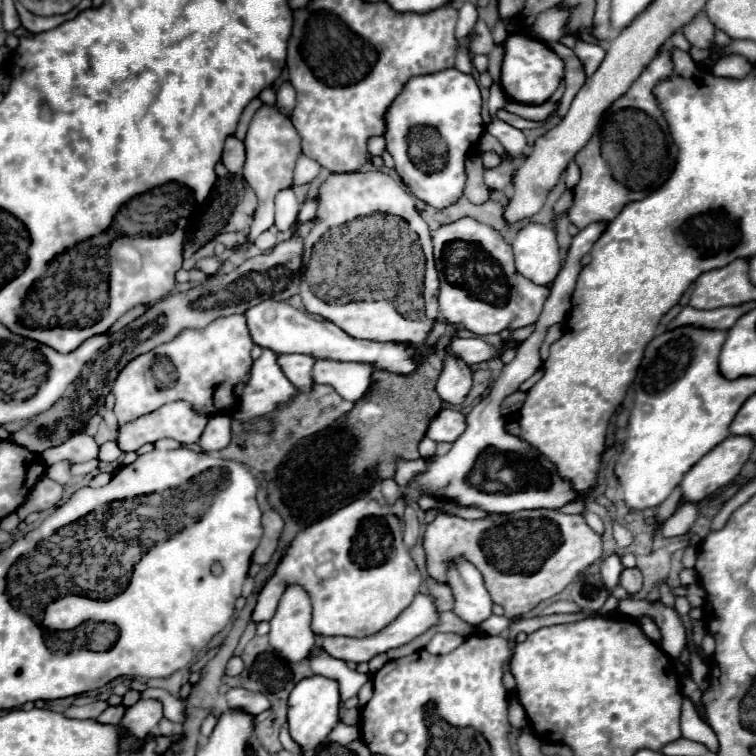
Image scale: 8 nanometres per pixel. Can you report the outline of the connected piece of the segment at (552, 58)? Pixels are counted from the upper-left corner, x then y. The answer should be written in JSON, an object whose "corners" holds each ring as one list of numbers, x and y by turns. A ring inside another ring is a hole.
{"corners":[[510,34,504,44,504,50,506,56,502,64,502,88,508,94,508,98,522,104,546,102,562,82,564,62,552,50,548,50,540,40,534,40,526,34]]}

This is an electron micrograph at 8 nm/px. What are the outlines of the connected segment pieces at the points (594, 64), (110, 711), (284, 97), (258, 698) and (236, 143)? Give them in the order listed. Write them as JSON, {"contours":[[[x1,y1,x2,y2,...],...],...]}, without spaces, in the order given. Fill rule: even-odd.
{"contours":[[[582,40,576,42,574,54,584,64,586,76,592,76,596,72,596,68,600,66,600,62,604,60,604,50,598,44,588,44,588,42,582,42]],[[110,706,110,708,106,708,100,716,98,716,98,722,104,722,104,724,118,724,120,720,122,720,122,716,124,716,124,712,126,712,126,706]],[[284,82,278,90,278,98,276,98,276,106,278,106,278,112,282,114,292,114,294,110,294,104,296,104,296,92,292,88,290,82]],[[230,688,224,694,224,698,228,702,228,708,242,710,242,712,252,714,252,716,270,708,270,702,268,702,266,696,262,696,260,692,250,692,246,688]],[[228,136,226,144,224,144,224,154,222,154,222,162,228,168,228,172,238,174,244,166,244,142,238,140,236,136]]]}

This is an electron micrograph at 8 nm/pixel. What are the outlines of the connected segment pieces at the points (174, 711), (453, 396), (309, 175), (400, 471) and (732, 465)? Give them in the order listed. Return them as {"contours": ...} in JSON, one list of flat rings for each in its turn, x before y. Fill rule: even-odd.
{"contours":[[[146,688,146,690,142,692,142,698,158,698,158,700,164,704,164,718,168,718,170,722,174,722,174,724,186,722,184,704,182,704,178,698,174,698,172,694,168,694,166,690]],[[448,356,438,378,436,392,448,404,462,404,472,388,472,370,462,360]],[[304,154,298,156,296,166,294,166,294,184,308,184,310,180,314,180,320,172,320,164]],[[422,458,418,460,398,460,396,462,396,474,394,474,394,480,398,482,398,486,406,486,414,474,422,472,426,466,426,462]],[[728,436,726,440,722,440,714,450,710,450,702,460,698,460,682,478,680,482,682,502,700,502,706,496,714,494,718,488,732,482,740,474,742,466,746,464,752,448,754,448,754,440,750,440,748,436]]]}

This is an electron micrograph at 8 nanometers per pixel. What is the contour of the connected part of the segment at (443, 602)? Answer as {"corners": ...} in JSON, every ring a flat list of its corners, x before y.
{"corners":[[426,578,426,584,428,584,428,594,434,598,434,604,438,608,438,612,444,612,444,610,452,610,454,606,454,598,452,598,452,590,448,584,442,584,442,582,436,582,434,578]]}

